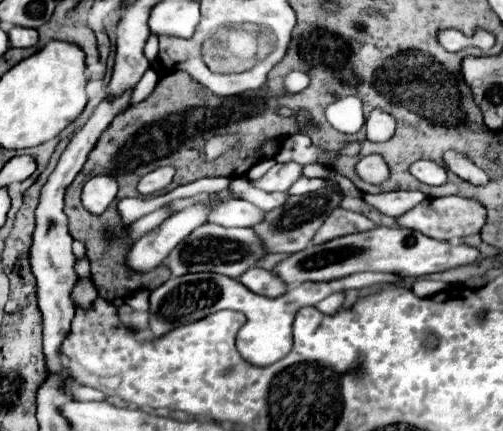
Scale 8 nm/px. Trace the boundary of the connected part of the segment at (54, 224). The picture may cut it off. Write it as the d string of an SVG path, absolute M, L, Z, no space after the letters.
M133 88L129 92L123 92L121 96L115 98L105 98L93 112L93 116L87 120L87 124L75 132L75 136L71 138L71 142L67 144L65 152L61 154L61 160L55 168L55 172L49 176L47 184L41 190L41 200L39 206L35 210L35 232L33 232L33 244L29 250L29 264L31 264L31 272L37 278L37 302L39 302L39 310L43 314L43 352L47 358L47 364L51 368L51 364L59 364L59 346L65 340L69 328L71 328L71 318L75 316L75 304L81 308L89 308L91 302L97 296L95 284L91 284L89 278L79 278L75 272L75 256L71 252L71 244L73 238L67 230L67 216L63 214L63 196L65 196L65 188L75 180L75 176L79 174L79 170L83 168L87 154L93 150L93 146L97 144L101 132L111 124L111 120L123 112L123 108L129 106Z

